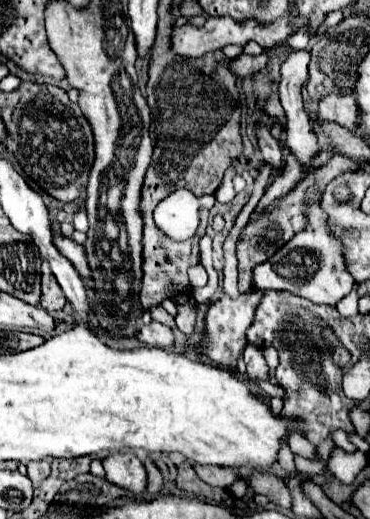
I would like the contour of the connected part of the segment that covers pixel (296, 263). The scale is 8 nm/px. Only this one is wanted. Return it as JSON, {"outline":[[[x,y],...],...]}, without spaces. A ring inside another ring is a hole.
{"outline":[[[316,187],[308,189],[308,201],[312,203],[308,209],[308,225],[302,233],[292,237],[282,249],[278,249],[268,261],[258,263],[252,269],[252,291],[264,291],[264,289],[276,289],[276,291],[290,291],[294,295],[306,297],[314,303],[326,303],[336,305],[344,295],[350,293],[354,287],[354,277],[348,273],[342,257],[342,245],[334,241],[334,235],[330,233],[326,225],[324,211],[318,205]]]}

